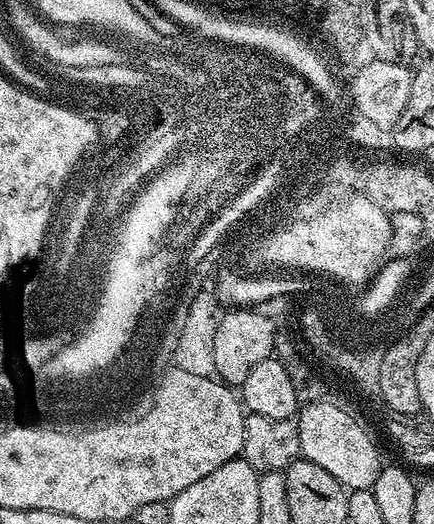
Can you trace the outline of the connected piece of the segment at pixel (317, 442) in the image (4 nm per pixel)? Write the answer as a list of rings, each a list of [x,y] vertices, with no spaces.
[[[335,402],[306,403],[300,408],[295,424],[299,431],[300,454],[304,458],[319,465],[319,469],[327,469],[327,473],[331,473],[331,477],[335,477],[335,481],[339,481],[349,491],[368,491],[373,488],[383,460],[356,414]]]

